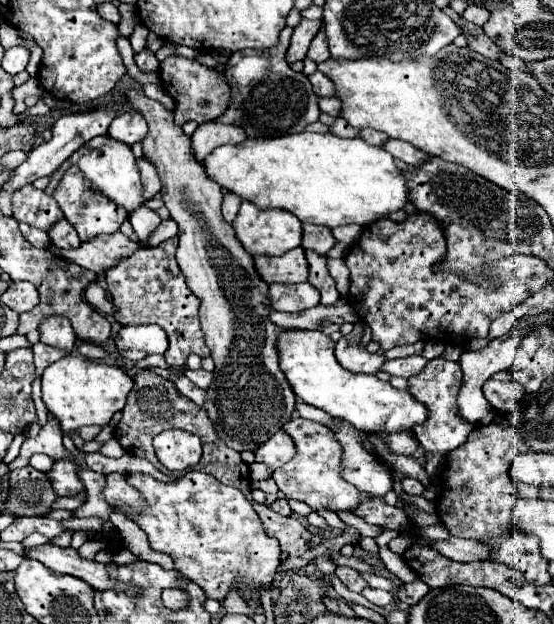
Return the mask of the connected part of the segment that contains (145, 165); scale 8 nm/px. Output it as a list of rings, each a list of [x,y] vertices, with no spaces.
[[[137,159],[137,167],[141,171],[141,179],[143,179],[143,187],[145,187],[145,195],[147,199],[151,199],[159,189],[161,189],[161,181],[157,177],[155,167],[147,161],[147,159]]]

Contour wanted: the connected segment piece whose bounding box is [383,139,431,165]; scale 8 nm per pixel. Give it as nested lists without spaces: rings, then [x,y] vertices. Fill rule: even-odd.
[[[389,139],[385,145],[383,145],[393,157],[409,163],[409,165],[419,165],[419,163],[425,163],[427,159],[431,159],[431,155],[427,155],[425,151],[419,151],[417,147],[413,147],[411,143],[407,141],[399,141],[399,139]]]

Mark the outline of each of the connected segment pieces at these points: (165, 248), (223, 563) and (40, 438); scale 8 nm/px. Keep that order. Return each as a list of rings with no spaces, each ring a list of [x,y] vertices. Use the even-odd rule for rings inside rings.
[[[167,239],[157,247],[139,247],[127,259],[105,271],[107,289],[111,291],[113,303],[117,307],[115,319],[121,325],[159,325],[169,337],[169,349],[165,361],[173,369],[181,369],[187,363],[189,355],[209,357],[211,351],[205,345],[205,337],[199,325],[199,299],[189,291],[185,277],[175,261],[175,249],[179,239]]]
[[[189,471],[173,483],[163,483],[143,473],[129,473],[127,481],[133,487],[139,487],[139,491],[143,491],[143,497],[147,499],[147,515],[139,515],[135,523],[147,533],[149,545],[153,551],[167,553],[175,561],[177,571],[183,571],[183,575],[187,575],[193,583],[197,583],[205,591],[207,597],[217,601],[223,601],[229,589],[233,587],[237,575],[243,575],[245,583],[242,585],[248,589],[248,594],[246,596],[240,594],[240,596],[252,608],[260,605],[261,589],[272,589],[275,571],[281,563],[279,559],[281,549],[277,539],[269,537],[263,531],[263,525],[259,523],[259,517],[253,511],[253,505],[245,499],[245,495],[239,489],[227,487],[219,483],[215,477],[207,473],[199,473],[199,471]]]
[[[47,413],[47,423],[43,425],[41,433],[35,439],[25,439],[19,457],[9,463],[9,471],[13,471],[15,467],[25,467],[27,465],[27,455],[31,453],[47,453],[53,459],[69,459],[73,461],[75,457],[63,447],[63,433],[59,427],[59,421],[55,421],[55,415]]]

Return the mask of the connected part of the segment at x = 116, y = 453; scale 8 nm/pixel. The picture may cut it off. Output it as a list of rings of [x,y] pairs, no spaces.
[[[109,439],[107,443],[103,443],[103,447],[99,449],[105,457],[121,457],[121,455],[125,455],[125,451],[123,451],[123,447],[119,445],[119,441],[117,439]]]

